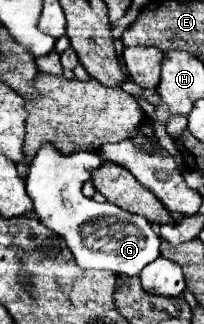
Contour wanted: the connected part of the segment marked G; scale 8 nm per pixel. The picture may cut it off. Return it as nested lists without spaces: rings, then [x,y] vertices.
[[[44,144],[28,166],[26,190],[40,222],[66,240],[80,268],[110,270],[126,276],[140,274],[146,264],[160,256],[160,238],[152,224],[144,216],[130,214],[110,202],[98,204],[82,194],[82,186],[91,179],[91,171],[102,164],[96,152],[66,156],[56,150],[52,144]]]

